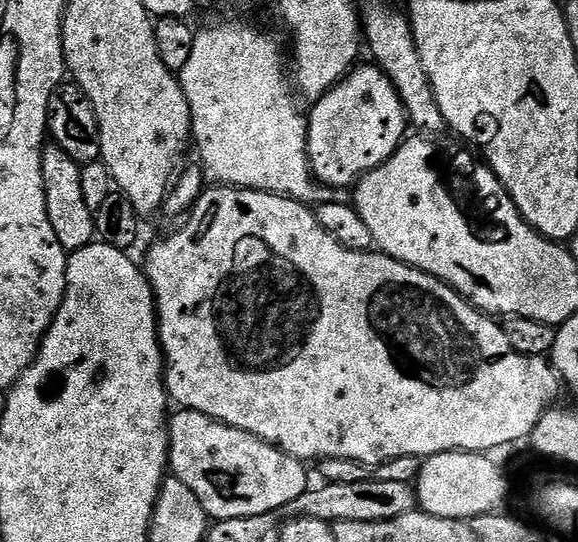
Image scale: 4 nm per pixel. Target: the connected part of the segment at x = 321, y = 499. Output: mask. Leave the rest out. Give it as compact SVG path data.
M376 476L360 482L327 482L312 485L293 504L285 507L288 519L312 518L318 522L380 522L393 520L402 514L410 514L416 509L417 495L409 481L402 482L399 478L382 478Z

